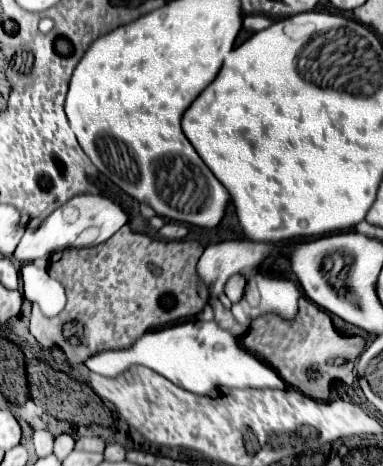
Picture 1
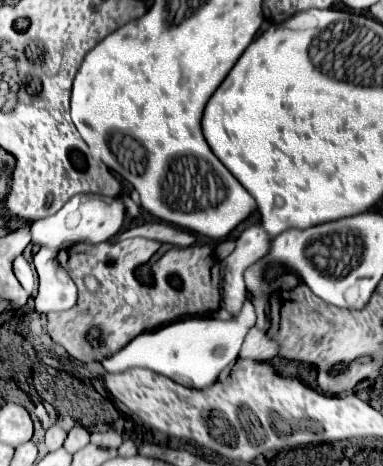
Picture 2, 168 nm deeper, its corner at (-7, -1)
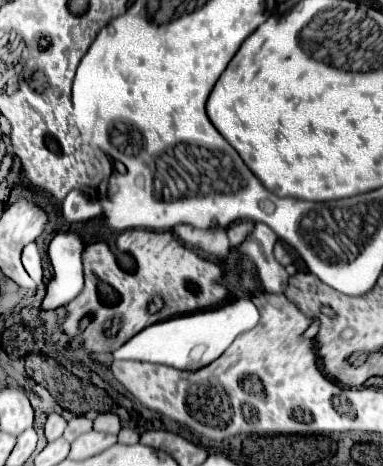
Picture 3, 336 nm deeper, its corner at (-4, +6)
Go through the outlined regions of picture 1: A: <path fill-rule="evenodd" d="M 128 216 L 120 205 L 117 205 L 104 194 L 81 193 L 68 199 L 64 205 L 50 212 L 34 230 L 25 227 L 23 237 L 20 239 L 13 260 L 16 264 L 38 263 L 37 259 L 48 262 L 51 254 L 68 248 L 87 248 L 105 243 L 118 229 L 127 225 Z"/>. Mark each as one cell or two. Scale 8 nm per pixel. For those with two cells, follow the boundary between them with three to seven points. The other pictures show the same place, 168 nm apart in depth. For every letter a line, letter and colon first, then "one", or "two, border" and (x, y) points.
A: one

